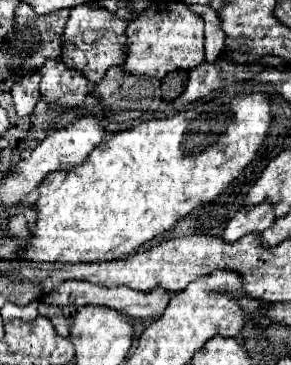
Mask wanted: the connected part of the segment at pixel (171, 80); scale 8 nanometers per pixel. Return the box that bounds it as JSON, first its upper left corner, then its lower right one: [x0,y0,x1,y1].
[162,70,188,100]

